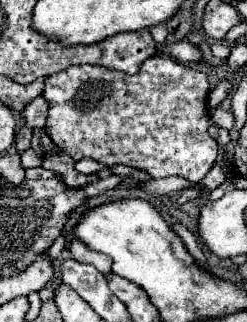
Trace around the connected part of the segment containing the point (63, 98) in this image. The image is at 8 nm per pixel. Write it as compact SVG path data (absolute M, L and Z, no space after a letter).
M162 54L144 60L140 70L132 76L104 66L80 64L46 78L42 96L48 102L48 118L44 130L52 142L74 160L92 158L104 166L124 164L138 168L154 178L182 176L190 182L200 182L218 156L218 142L208 136L208 90L210 84L204 72L182 66L174 58Z

